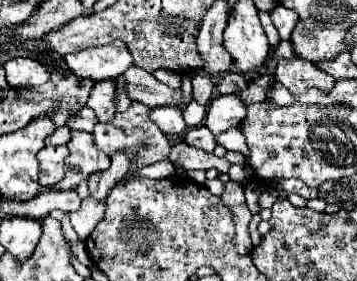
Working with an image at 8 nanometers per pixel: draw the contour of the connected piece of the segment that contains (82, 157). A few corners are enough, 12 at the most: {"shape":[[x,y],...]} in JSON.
{"shape":[[73,131],[65,177],[51,187],[75,189],[109,157],[91,133]]}

